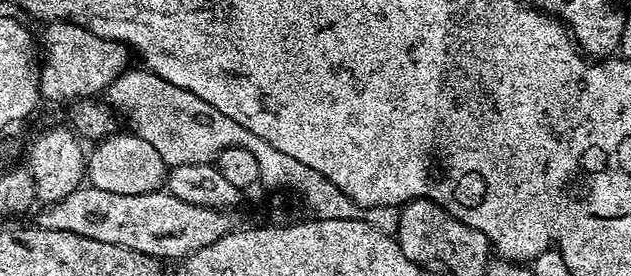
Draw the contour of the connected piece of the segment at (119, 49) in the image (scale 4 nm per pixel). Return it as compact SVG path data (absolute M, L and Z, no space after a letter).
M48 22L42 27L39 93L51 102L87 100L98 90L106 91L113 80L128 69L129 51L113 40L105 40L72 22Z

